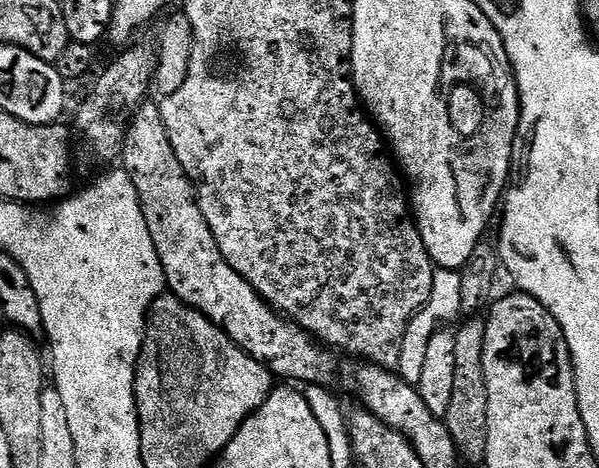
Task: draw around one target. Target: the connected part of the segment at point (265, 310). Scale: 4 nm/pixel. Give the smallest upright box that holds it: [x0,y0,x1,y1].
[120,103,339,387]

